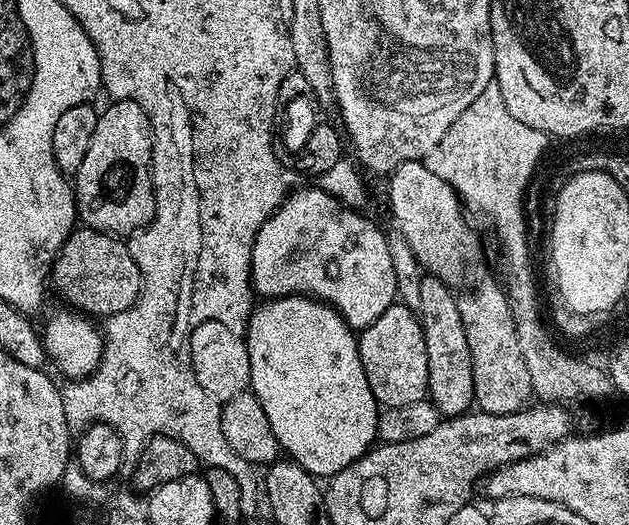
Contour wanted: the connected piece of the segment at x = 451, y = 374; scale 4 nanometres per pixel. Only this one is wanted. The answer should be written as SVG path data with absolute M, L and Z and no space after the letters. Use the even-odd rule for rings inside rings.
M425 273L419 281L419 309L423 337L427 345L427 369L429 370L428 398L442 416L466 414L474 406L473 370L471 349L467 349L467 337L463 333L463 321L459 318L457 295L450 284L439 277Z

